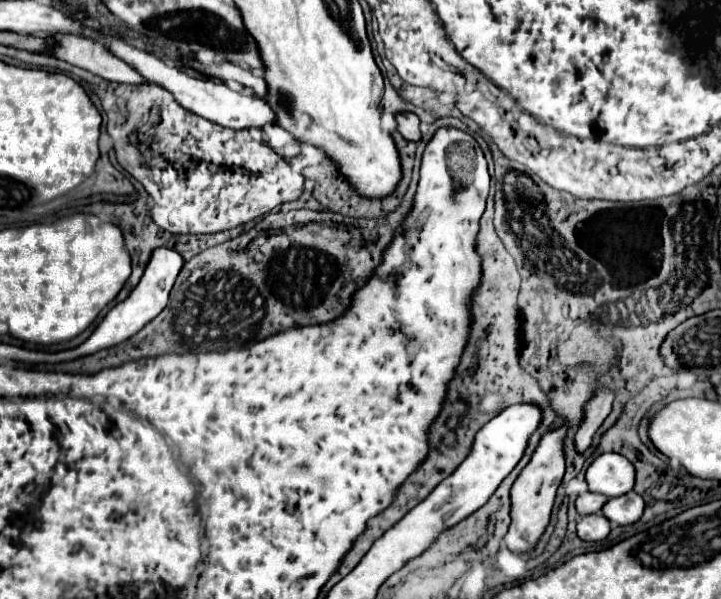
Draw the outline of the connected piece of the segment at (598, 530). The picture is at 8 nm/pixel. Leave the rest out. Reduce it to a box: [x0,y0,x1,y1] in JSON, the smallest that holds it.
[577,514,609,540]

